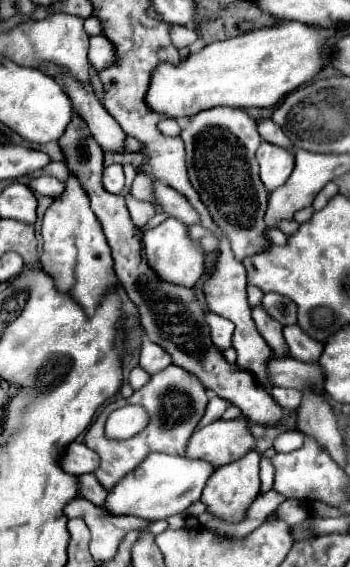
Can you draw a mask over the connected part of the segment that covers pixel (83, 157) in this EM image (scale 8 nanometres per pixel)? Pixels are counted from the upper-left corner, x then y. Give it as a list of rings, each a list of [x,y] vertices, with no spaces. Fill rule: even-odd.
[[[74,114],[72,122],[68,124],[58,144],[62,146],[68,168],[80,178],[82,186],[86,186],[86,192],[92,202],[92,210],[98,222],[102,224],[104,236],[112,248],[114,272],[118,276],[118,282],[126,290],[128,298],[136,304],[140,312],[140,324],[146,330],[148,338],[154,344],[162,346],[172,356],[174,364],[192,372],[202,382],[204,388],[216,392],[216,396],[238,406],[248,420],[256,424],[268,424],[268,426],[276,426],[284,420],[288,422],[290,428],[294,428],[296,412],[290,412],[286,408],[282,410],[274,402],[270,392],[266,392],[260,384],[256,384],[256,378],[250,372],[242,372],[236,364],[228,364],[222,352],[218,350],[218,346],[210,342],[210,326],[206,326],[204,308],[198,302],[194,288],[184,288],[178,284],[162,282],[162,278],[158,278],[158,274],[150,270],[150,264],[146,262],[146,252],[142,250],[142,232],[132,224],[130,214],[126,210],[124,196],[114,196],[102,188],[102,170],[104,170],[102,156],[104,154],[100,146],[90,138],[88,126],[86,122],[82,122],[78,114]],[[80,144],[84,144],[84,150],[80,148]]]

